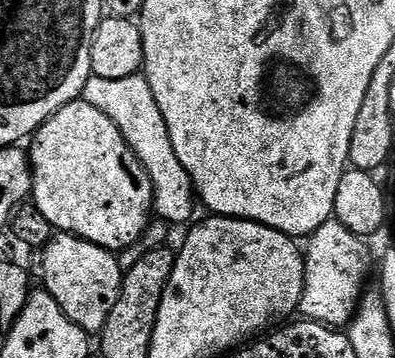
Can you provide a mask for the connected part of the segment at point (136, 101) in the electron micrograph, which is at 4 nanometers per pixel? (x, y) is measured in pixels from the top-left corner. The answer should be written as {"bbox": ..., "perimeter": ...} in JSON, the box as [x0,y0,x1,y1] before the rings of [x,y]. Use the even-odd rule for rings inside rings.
{"bbox":[82,73,195,223],"perimeter":[[[138,73],[131,77],[112,80],[92,75],[84,87],[82,100],[95,105],[115,122],[116,127],[123,133],[124,140],[147,169],[152,181],[156,216],[169,223],[187,222],[193,213],[193,203],[195,204],[193,183],[190,181],[190,175],[183,169],[182,162],[175,156],[166,122],[163,121],[163,115],[155,104],[154,93],[151,92],[145,77]]]}

